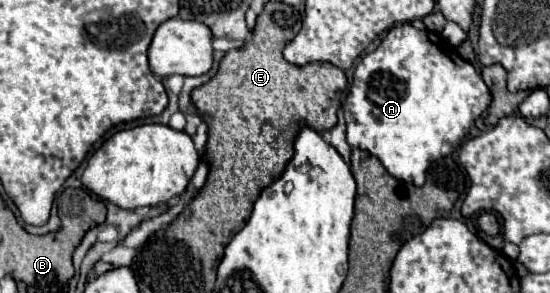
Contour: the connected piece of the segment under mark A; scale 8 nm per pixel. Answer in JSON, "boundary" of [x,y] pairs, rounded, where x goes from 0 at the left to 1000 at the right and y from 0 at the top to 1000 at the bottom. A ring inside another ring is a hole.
{"boundary":[[[744,78],[722,85],[704,113],[693,154],[667,181],[645,229],[642,290],[624,365],[631,488],[682,529],[718,611],[765,638],[776,570],[842,495],[864,406],[889,365],[889,345],[889,304],[875,256],[853,208],[831,188],[824,154],[787,106],[762,106]]]}

